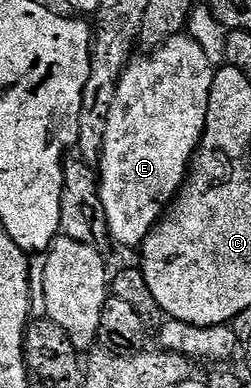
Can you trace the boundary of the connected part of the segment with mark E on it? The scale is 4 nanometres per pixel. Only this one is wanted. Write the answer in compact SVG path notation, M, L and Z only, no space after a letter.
M187 33L173 37L153 52L132 58L123 71L109 115L109 129L105 131L103 156L97 164L99 196L101 205L105 205L107 218L105 230L121 246L142 248L145 237L158 225L164 211L179 194L179 188L187 178L191 158L199 148L207 127L216 74L209 57L205 57L205 49L201 49L201 45L197 45L197 41Z

